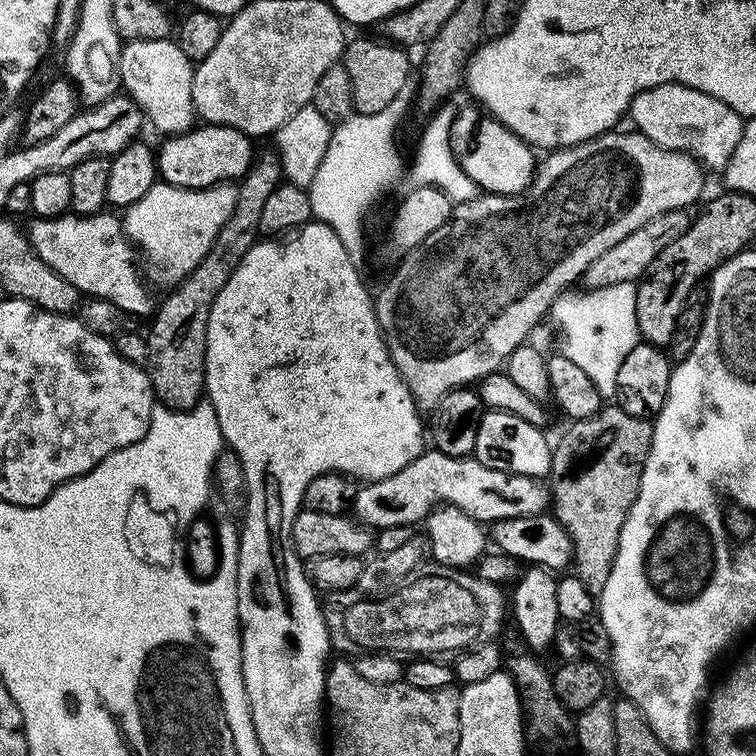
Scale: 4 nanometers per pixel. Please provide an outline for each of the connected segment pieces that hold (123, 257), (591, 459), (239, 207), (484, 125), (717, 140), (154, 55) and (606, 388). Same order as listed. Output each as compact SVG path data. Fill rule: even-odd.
M108 210L94 213L92 216L65 214L46 218L37 216L26 224L26 235L32 243L32 249L70 286L77 288L85 297L97 296L114 306L118 306L129 317L151 317L154 312L152 292L136 265L137 249L128 235L119 215L111 216Z
M619 406L611 407L601 407L590 418L571 421L572 429L560 441L555 441L552 449L550 512L564 527L566 534L570 534L574 574L582 578L586 590L594 594L602 591L610 578L610 570L618 554L622 526L626 522L626 514L630 514L630 506L634 506L634 498L642 482L644 463L652 445L652 424L648 420L634 418L634 414L626 414L626 410Z
M261 151L252 161L252 168L239 181L236 193L238 202L234 202L234 214L226 218L226 226L214 238L214 246L198 262L195 270L186 279L171 289L164 301L159 301L151 321L152 329L146 332L149 356L146 363L148 381L152 384L155 399L168 408L193 408L201 403L204 391L204 359L206 358L206 330L210 322L210 310L214 298L226 286L230 274L238 262L261 235L262 209L276 185L281 183L280 158L275 151Z
M467 103L453 115L451 150L455 160L481 191L500 196L523 195L536 173L538 160L534 158L535 151L500 120L485 114L478 104Z
M663 84L640 91L628 111L633 127L664 149L691 153L707 169L723 171L741 141L744 118L734 109L685 84Z
M175 39L130 40L120 50L120 82L123 91L145 114L147 123L163 134L187 132L197 123L192 105L193 61L182 54Z
M636 284L608 285L600 289L589 288L581 290L582 292L576 291L562 292L552 304L551 319L556 319L556 324L560 327L559 351L590 377L590 382L594 382L594 386L600 388L601 397L615 397L615 384L618 382L616 371L622 367L626 354L630 354L630 350L634 350L634 346L641 343L636 321Z

